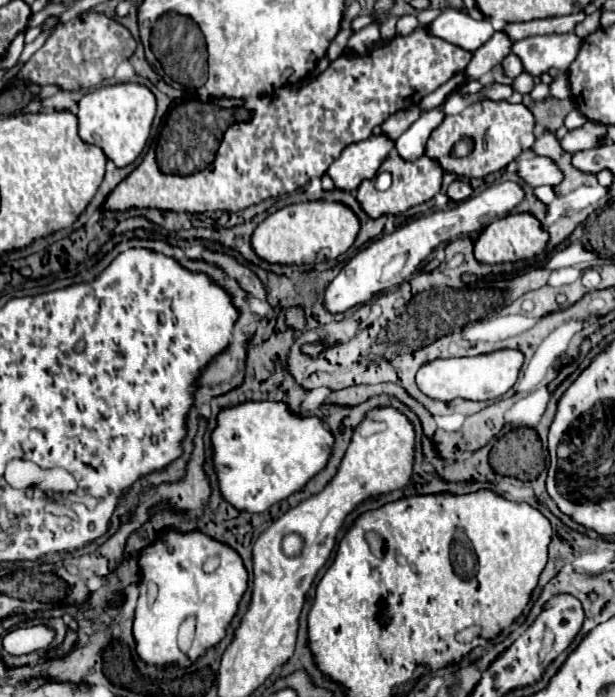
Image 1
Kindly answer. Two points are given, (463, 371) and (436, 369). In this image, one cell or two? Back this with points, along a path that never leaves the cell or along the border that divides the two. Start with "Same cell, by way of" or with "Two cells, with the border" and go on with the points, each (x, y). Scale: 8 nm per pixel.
Same cell, by way of (449, 371)

